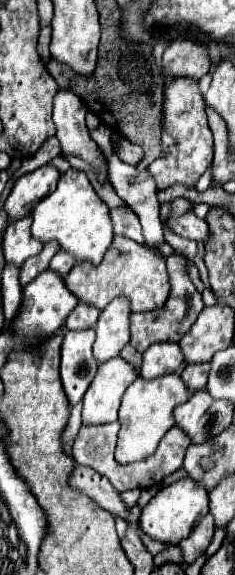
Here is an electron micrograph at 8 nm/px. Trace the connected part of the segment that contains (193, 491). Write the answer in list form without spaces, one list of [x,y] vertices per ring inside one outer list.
[[[192,478],[178,480],[172,486],[162,488],[144,508],[140,514],[140,528],[146,536],[150,536],[156,542],[162,544],[178,544],[182,538],[186,538],[194,524],[208,512],[208,492],[196,484]]]

